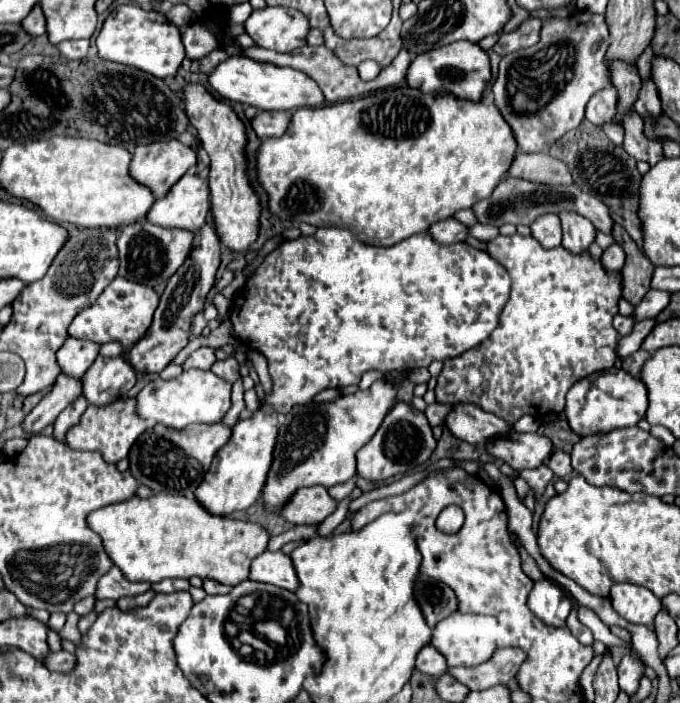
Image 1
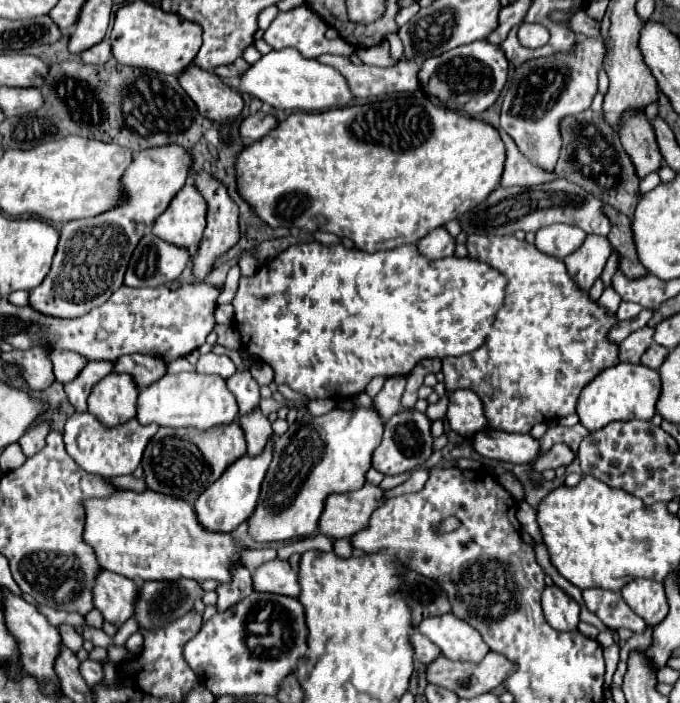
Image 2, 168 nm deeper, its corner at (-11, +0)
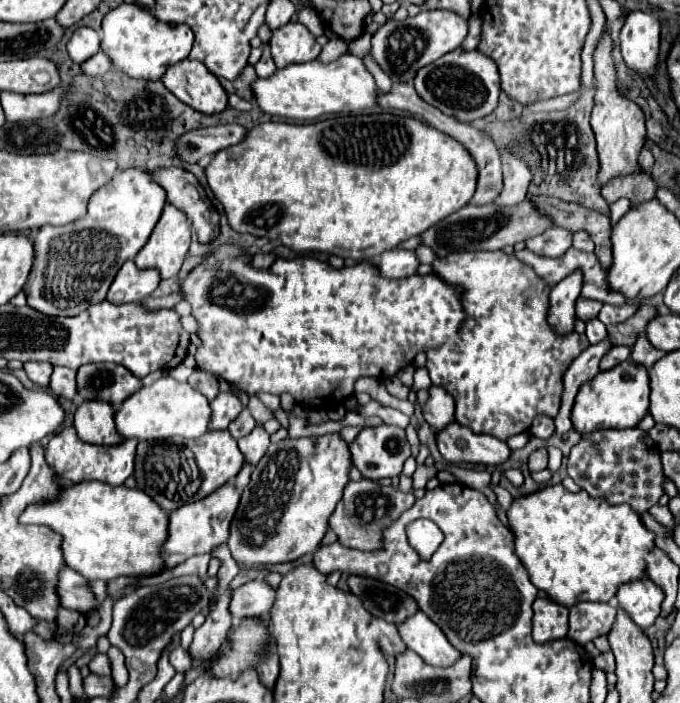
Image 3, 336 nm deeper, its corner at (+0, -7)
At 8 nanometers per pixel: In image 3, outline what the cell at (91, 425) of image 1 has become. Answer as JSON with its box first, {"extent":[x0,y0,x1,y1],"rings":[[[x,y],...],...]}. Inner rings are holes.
{"extent":[44,428,138,486],"rings":[[[62,428],[58,434],[50,438],[44,448],[44,458],[48,466],[62,478],[70,482],[84,482],[84,480],[98,480],[110,486],[122,486],[128,476],[134,472],[134,454],[136,454],[138,440],[124,440],[118,446],[96,446],[82,442],[74,428]]]}

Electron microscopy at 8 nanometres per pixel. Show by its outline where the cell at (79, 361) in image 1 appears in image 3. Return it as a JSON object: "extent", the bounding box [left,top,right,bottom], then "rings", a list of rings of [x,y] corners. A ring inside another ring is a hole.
{"extent":[24,362,52,386],"rings":[[[26,362],[24,370],[28,374],[28,378],[38,384],[38,386],[48,386],[50,382],[50,374],[52,374],[52,364],[48,362]]]}

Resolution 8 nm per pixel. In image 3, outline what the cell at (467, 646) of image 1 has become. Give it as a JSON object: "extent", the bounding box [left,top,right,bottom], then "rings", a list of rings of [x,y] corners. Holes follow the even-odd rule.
{"extent":[396,612,462,666],"rings":[[[416,612],[416,616],[410,616],[404,624],[396,624],[396,628],[406,648],[416,652],[426,664],[452,666],[462,656],[424,612]]]}

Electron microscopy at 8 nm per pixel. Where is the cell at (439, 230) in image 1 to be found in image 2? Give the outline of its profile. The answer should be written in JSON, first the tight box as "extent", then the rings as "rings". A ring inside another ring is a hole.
{"extent":[419,227,455,259],"rings":[[[437,227],[419,241],[419,251],[429,259],[449,257],[455,253],[455,237],[449,235],[445,227]]]}

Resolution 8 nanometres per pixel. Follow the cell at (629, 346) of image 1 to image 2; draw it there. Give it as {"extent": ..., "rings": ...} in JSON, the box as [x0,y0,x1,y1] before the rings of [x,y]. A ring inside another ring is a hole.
{"extent":[619,327,653,363],"rings":[[[643,327],[635,333],[631,333],[621,345],[619,345],[619,359],[625,363],[639,363],[641,355],[649,349],[653,343],[653,329]]]}

